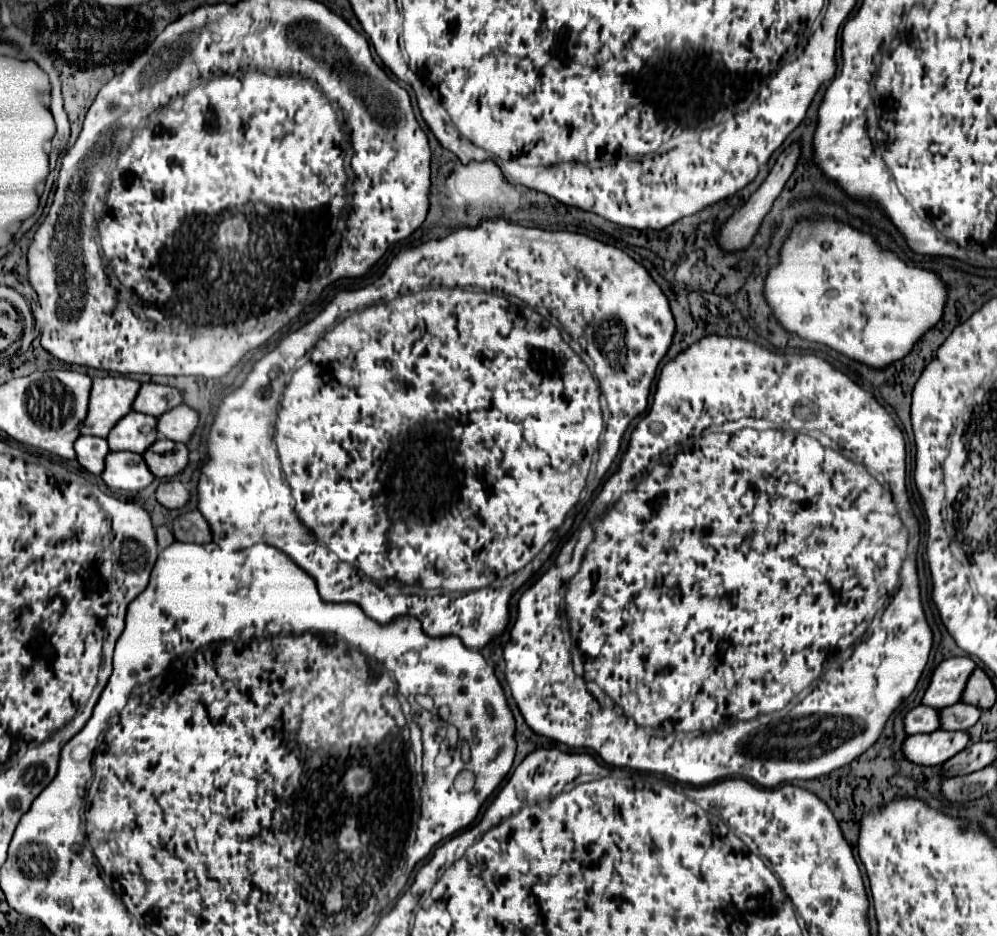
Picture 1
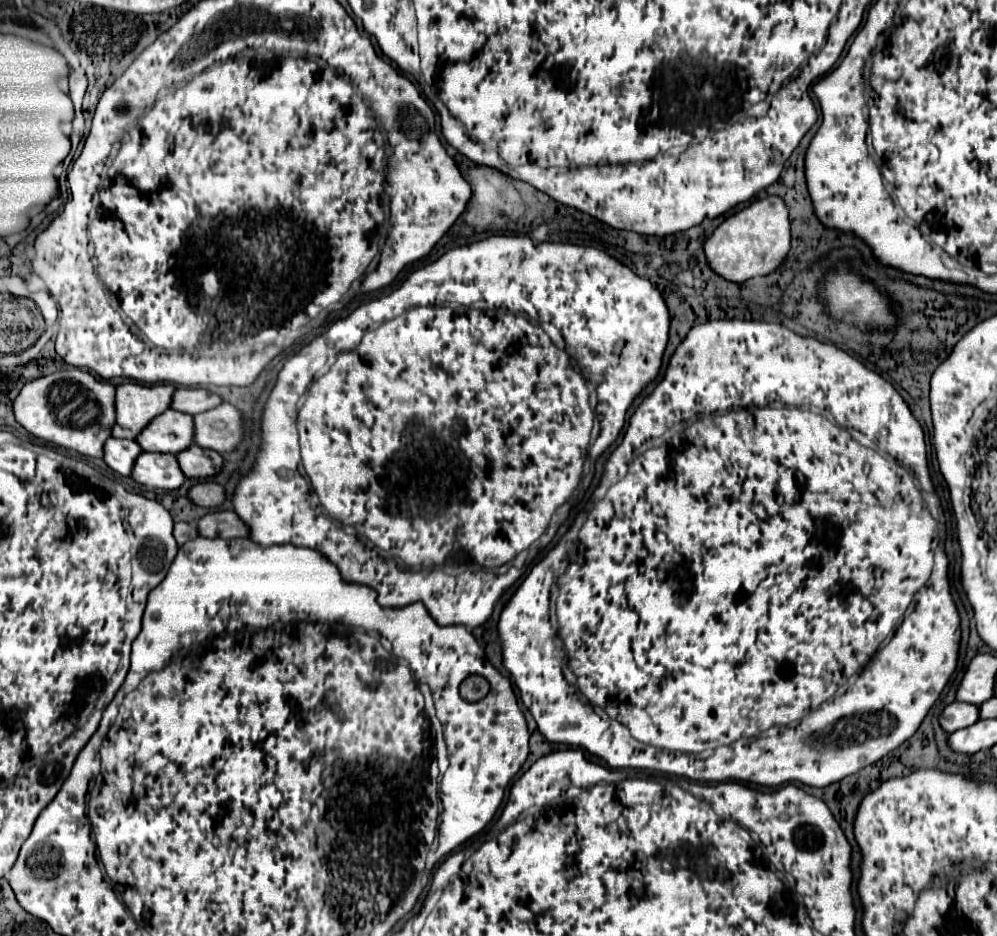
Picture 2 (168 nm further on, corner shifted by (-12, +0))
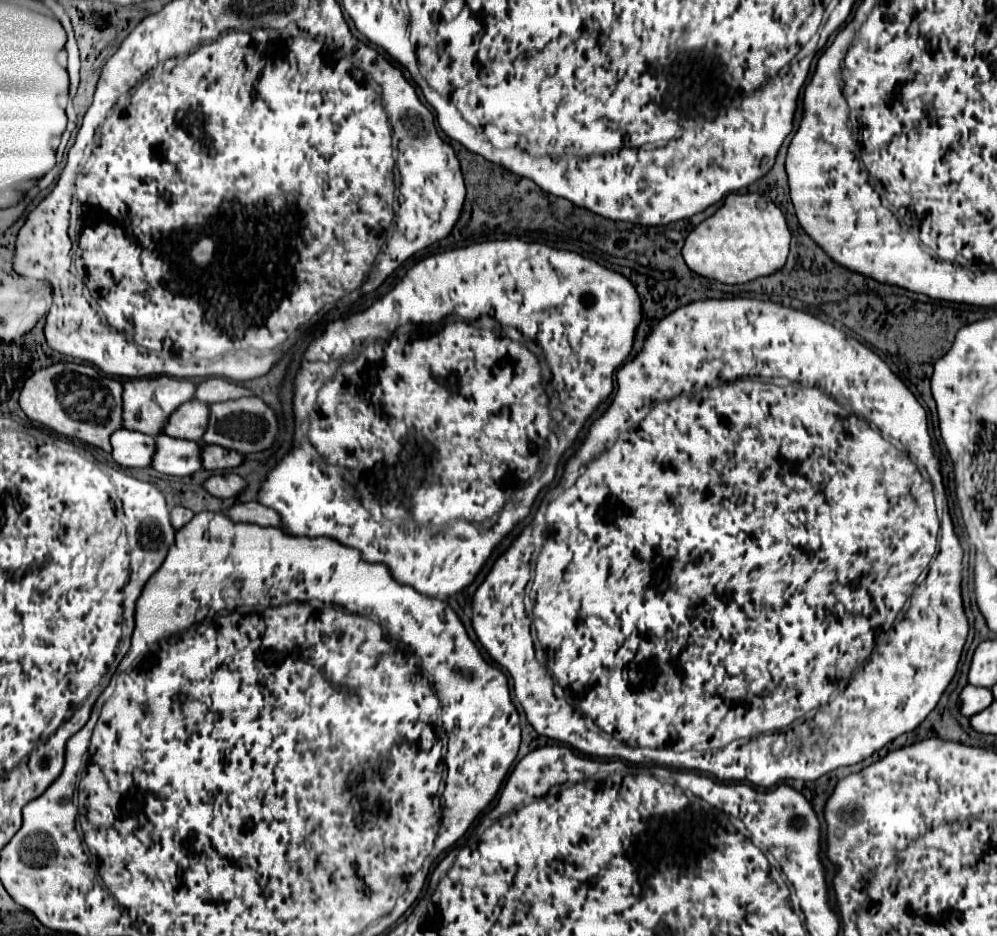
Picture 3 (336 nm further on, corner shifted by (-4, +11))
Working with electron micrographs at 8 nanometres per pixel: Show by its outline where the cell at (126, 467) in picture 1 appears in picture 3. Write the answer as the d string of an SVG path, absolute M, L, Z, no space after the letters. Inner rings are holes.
M157 436L155 438L159 448L155 452L155 464L153 468L157 472L169 474L169 476L189 476L201 470L201 442L193 440L181 440L171 436Z

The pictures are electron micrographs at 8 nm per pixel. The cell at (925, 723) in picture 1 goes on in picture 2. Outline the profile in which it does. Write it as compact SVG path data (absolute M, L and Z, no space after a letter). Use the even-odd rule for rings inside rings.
M951 703L943 709L943 713L939 715L939 725L945 733L953 733L959 729L965 729L969 725L973 725L975 721L979 721L979 709L975 705L969 703Z

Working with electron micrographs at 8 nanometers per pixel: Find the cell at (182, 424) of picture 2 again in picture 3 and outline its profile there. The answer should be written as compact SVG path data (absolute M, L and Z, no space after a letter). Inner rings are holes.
M191 400L191 404L183 404L179 412L167 424L167 436L179 436L185 440L201 440L209 424L209 404L201 400Z

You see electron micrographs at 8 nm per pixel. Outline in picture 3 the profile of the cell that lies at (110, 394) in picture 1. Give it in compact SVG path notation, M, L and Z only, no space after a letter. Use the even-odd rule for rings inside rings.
M155 376L141 380L125 380L123 382L123 426L127 430L137 430L149 436L163 434L163 428L171 414L185 402L195 398L197 382L187 378L171 378L171 376Z

